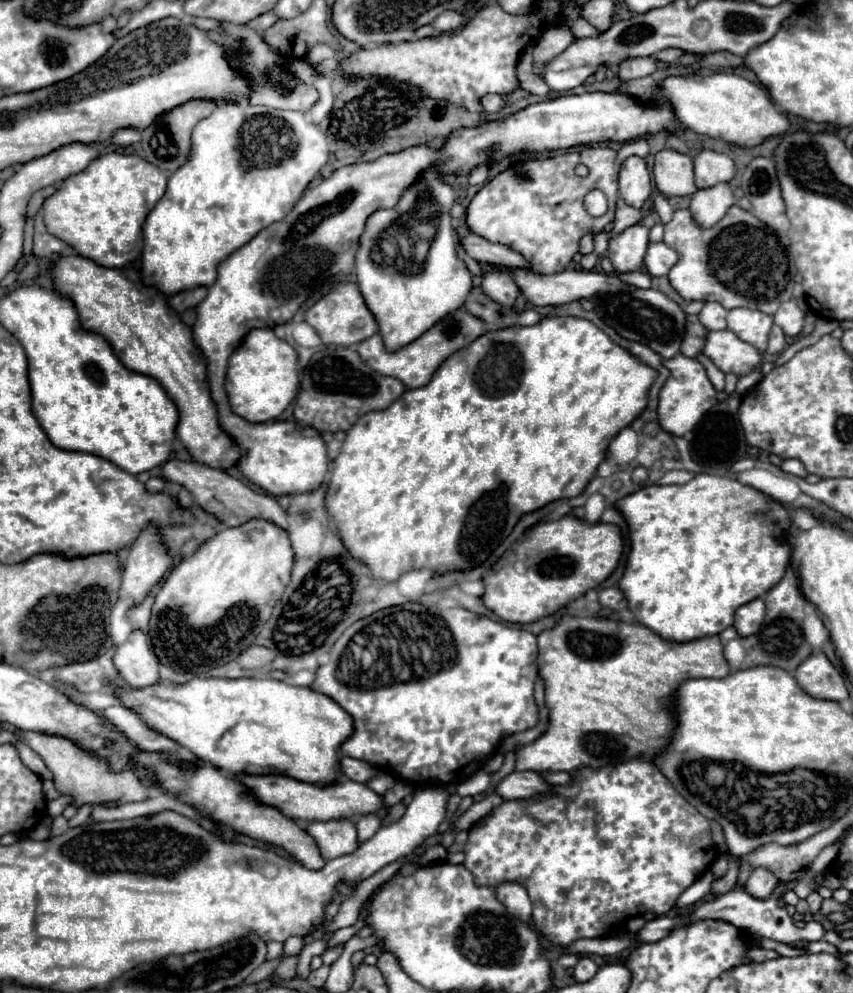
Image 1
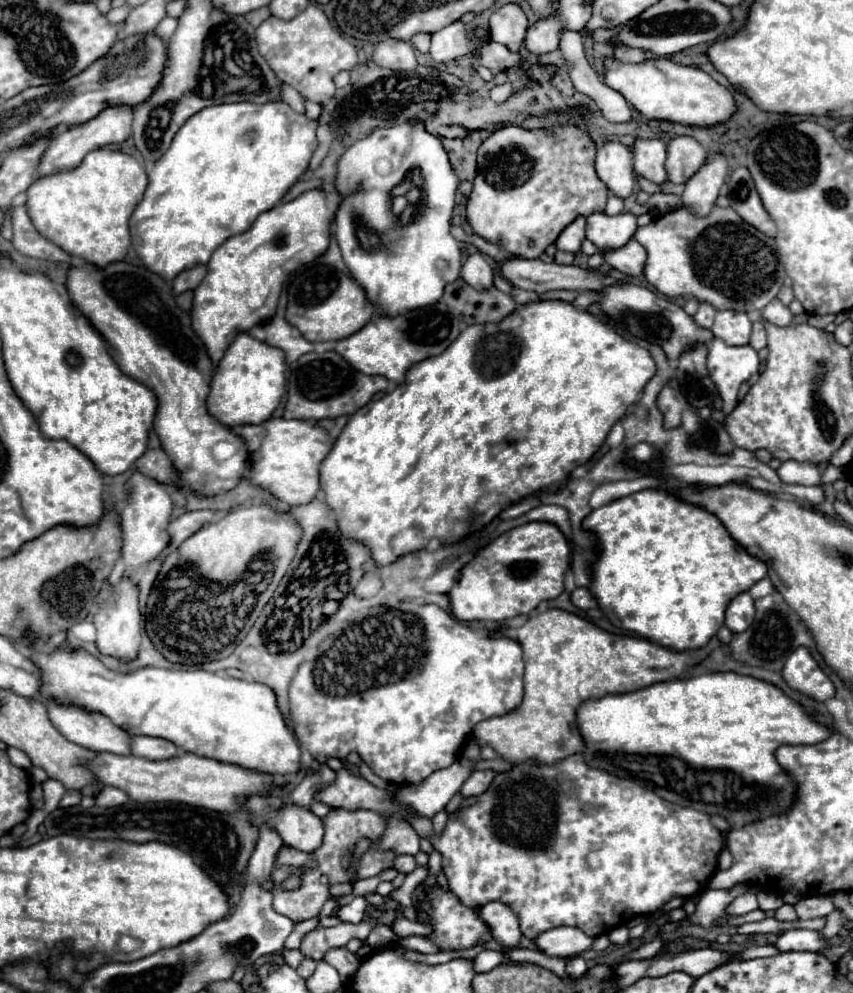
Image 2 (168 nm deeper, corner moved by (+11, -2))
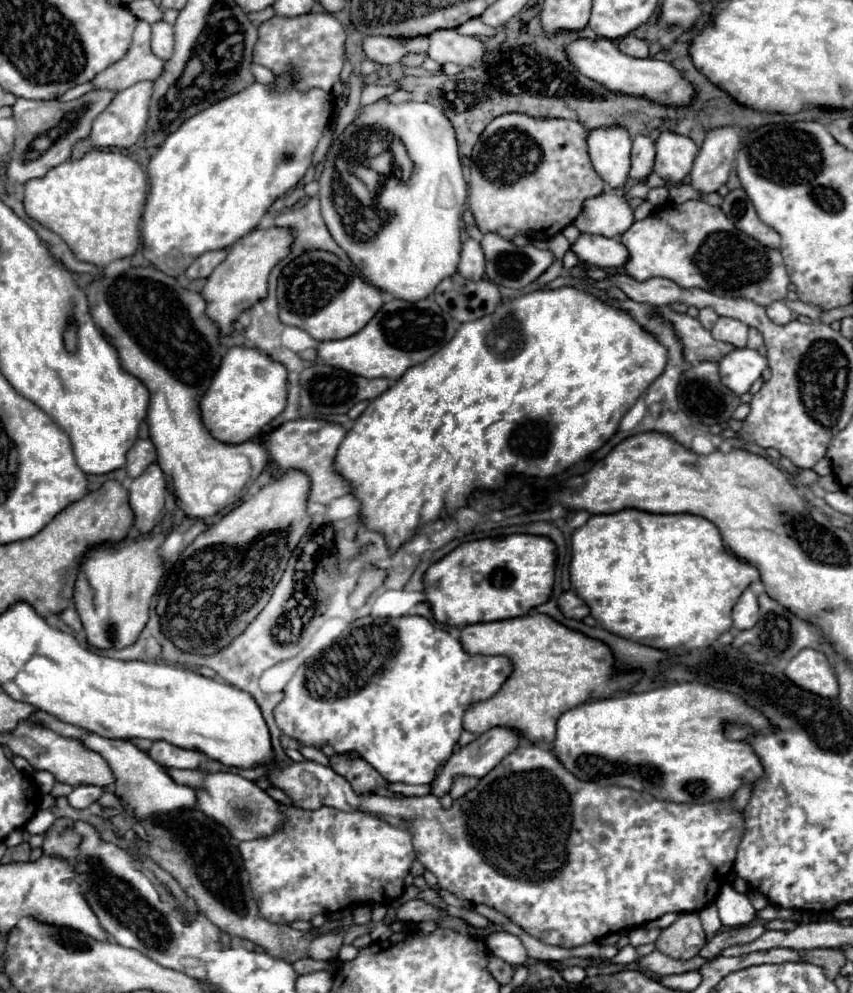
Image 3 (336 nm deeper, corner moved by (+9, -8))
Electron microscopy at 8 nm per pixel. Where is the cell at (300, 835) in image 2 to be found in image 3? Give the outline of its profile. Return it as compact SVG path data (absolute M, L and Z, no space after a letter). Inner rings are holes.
M165 768L167 774L183 786L189 786L197 792L199 808L213 818L215 822L223 824L235 840L253 840L273 834L275 828L283 824L283 816L277 808L277 802L267 796L259 786L255 786L251 780L241 778L233 772L203 772L199 768L185 770L185 768Z

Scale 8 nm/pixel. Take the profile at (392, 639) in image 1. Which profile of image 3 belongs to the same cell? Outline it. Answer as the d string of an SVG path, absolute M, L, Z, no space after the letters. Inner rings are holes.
M367 616L349 624L333 646L297 668L283 688L283 700L273 708L273 716L279 730L303 746L331 744L335 752L357 752L387 782L429 784L463 732L463 712L473 702L491 698L509 674L511 662L505 656L471 656L457 638L435 628L427 618Z

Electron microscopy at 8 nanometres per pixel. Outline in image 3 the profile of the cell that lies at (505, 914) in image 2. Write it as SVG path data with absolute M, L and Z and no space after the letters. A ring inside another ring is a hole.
M489 932L485 936L485 942L493 956L505 960L511 966L523 966L527 962L527 950L521 944L521 940L507 932Z

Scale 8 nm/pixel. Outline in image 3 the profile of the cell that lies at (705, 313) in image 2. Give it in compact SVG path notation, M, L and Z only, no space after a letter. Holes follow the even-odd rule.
M701 308L701 310L699 310L699 322L701 322L703 328L707 328L707 330L713 328L713 324L715 324L717 318L719 318L719 316L717 316L717 312L715 312L713 308Z

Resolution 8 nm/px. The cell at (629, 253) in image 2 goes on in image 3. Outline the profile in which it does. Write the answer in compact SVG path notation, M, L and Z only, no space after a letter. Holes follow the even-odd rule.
M579 234L571 250L581 262L597 268L623 268L627 262L627 248L623 248L619 238Z

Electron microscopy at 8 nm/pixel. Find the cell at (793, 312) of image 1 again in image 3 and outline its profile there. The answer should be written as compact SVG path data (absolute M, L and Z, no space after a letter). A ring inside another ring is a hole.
M775 302L767 306L767 316L775 322L775 324L787 324L793 320L793 312L783 304L783 302Z

